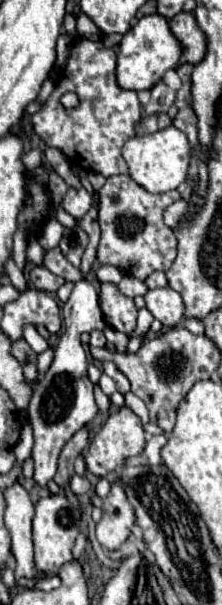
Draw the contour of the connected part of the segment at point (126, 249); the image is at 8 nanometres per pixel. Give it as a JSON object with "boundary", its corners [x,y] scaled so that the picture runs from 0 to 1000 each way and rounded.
{"boundary":[[[536,288],[482,294],[473,307],[446,314],[446,327],[446,433],[536,440],[626,463],[653,463],[698,446],[761,446],[779,426],[797,423],[797,393],[770,377],[734,370],[734,350],[761,337],[806,331],[815,321],[797,314],[680,321],[644,307],[626,307],[581,288]]]}

